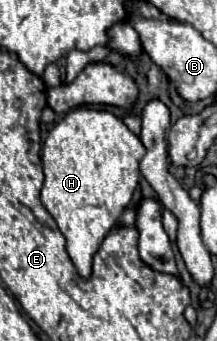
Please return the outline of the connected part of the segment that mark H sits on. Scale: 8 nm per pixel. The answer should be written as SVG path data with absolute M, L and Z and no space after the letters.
M73 109L47 135L41 151L45 173L41 203L67 239L67 253L81 279L91 277L93 255L121 213L131 205L133 191L141 179L139 163L143 155L145 147L139 137L109 111Z

